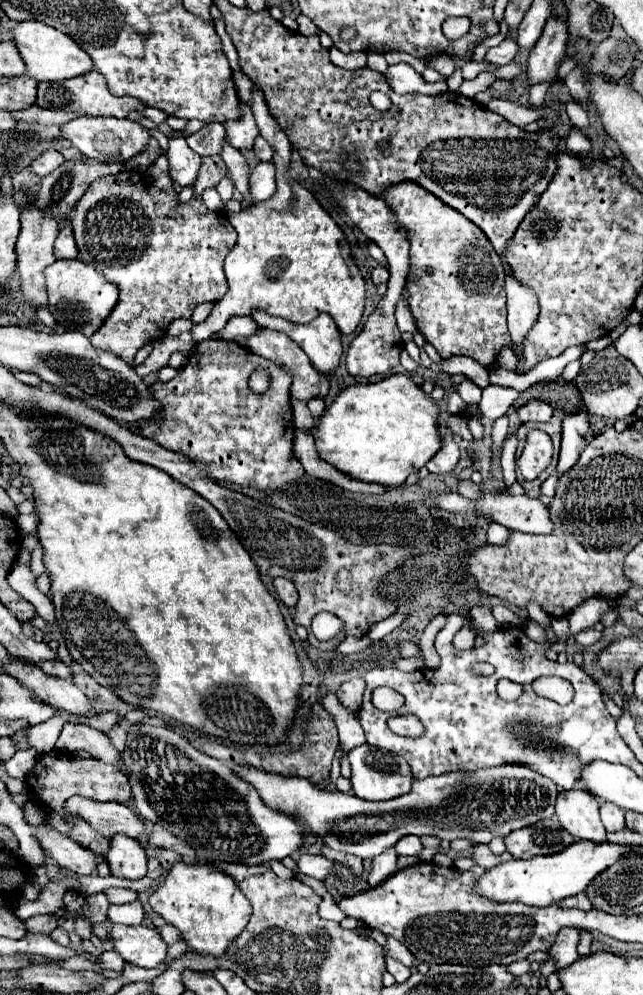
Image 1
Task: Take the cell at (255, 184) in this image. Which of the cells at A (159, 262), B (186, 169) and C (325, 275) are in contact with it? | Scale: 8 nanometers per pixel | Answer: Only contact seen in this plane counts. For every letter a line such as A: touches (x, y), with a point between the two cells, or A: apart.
A: apart
B: apart
C: touches (270, 196)

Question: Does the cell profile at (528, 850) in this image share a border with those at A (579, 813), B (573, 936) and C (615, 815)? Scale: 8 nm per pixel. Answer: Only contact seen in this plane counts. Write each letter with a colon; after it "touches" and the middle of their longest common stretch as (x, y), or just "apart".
A: touches (564, 828)
B: apart
C: apart

